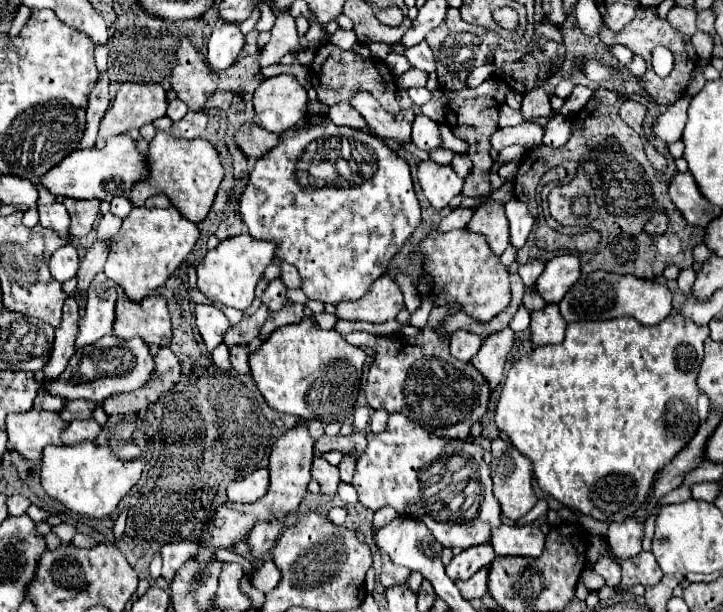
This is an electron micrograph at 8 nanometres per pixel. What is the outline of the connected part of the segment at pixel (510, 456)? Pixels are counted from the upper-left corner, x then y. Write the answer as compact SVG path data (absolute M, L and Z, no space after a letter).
M497 436L491 440L491 454L493 454L493 460L489 468L493 478L493 494L501 504L501 512L511 520L519 520L537 504L537 496L531 484L533 464L527 456L517 452L517 448L513 448L513 444L505 436Z

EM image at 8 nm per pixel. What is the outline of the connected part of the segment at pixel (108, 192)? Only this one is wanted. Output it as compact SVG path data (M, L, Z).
M113 136L105 144L105 148L87 148L87 150L75 150L61 164L55 164L45 176L39 178L39 182L53 194L53 196L69 196L77 200L89 200L89 198L99 198L99 200L109 200L115 196L127 196L131 186L137 180L143 180L147 176L147 166L145 166L145 156L137 152L135 140L129 136Z

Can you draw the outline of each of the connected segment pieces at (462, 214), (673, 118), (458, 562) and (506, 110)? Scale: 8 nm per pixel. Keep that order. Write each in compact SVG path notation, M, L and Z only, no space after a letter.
M453 210L449 216L445 216L441 222L439 222L439 226L437 226L437 230L439 232L451 232L451 230L459 230L459 228L467 228L467 224L469 224L469 220L471 220L471 210Z
M683 94L681 100L677 100L677 104L671 104L657 120L655 128L653 128L653 134L671 144L671 142L677 142L681 138L681 132L683 132L683 126L687 122L687 106L689 106L689 100L691 96L689 94Z
M479 544L475 548L463 550L459 556L453 556L451 564L445 566L445 572L453 582L469 580L479 568L489 564L491 564L491 546Z
M507 104L500 105L499 108L499 128L516 126L524 122L524 119L519 111L513 110Z

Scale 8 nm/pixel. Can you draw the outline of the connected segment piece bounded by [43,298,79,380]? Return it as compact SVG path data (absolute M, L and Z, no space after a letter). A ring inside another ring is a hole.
M67 298L65 306L63 306L61 324L55 330L55 346L53 346L51 358L43 368L45 378L49 378L49 380L57 378L65 370L69 358L75 352L77 328L79 328L79 306L77 306L75 298Z

